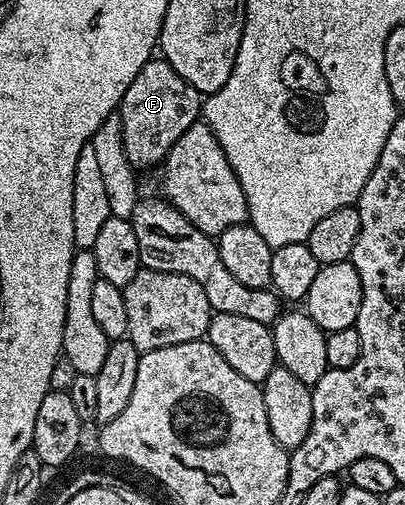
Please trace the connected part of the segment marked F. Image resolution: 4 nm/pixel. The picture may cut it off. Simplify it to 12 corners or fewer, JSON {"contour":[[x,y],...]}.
{"contour":[[165,59],[124,91],[124,151],[161,166],[199,120],[203,94]]}

